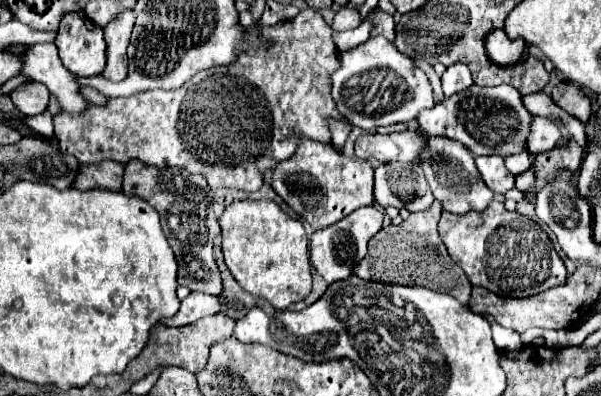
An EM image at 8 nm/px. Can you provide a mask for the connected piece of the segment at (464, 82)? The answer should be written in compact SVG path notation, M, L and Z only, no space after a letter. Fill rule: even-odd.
M453 63L441 75L441 83L443 83L445 97L451 97L459 91L469 89L473 85L473 77L471 77L471 71L467 69L465 63Z

